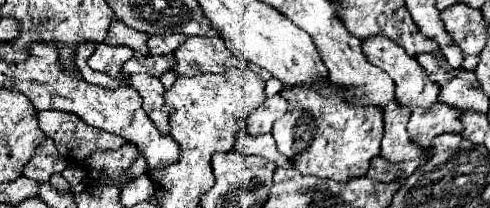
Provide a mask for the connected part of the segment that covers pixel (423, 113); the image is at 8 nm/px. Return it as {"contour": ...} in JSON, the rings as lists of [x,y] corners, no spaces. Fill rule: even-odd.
{"contour":[[[433,104],[425,110],[417,108],[411,114],[407,130],[411,140],[423,148],[431,146],[431,140],[445,132],[461,132],[461,110],[447,104]]]}

